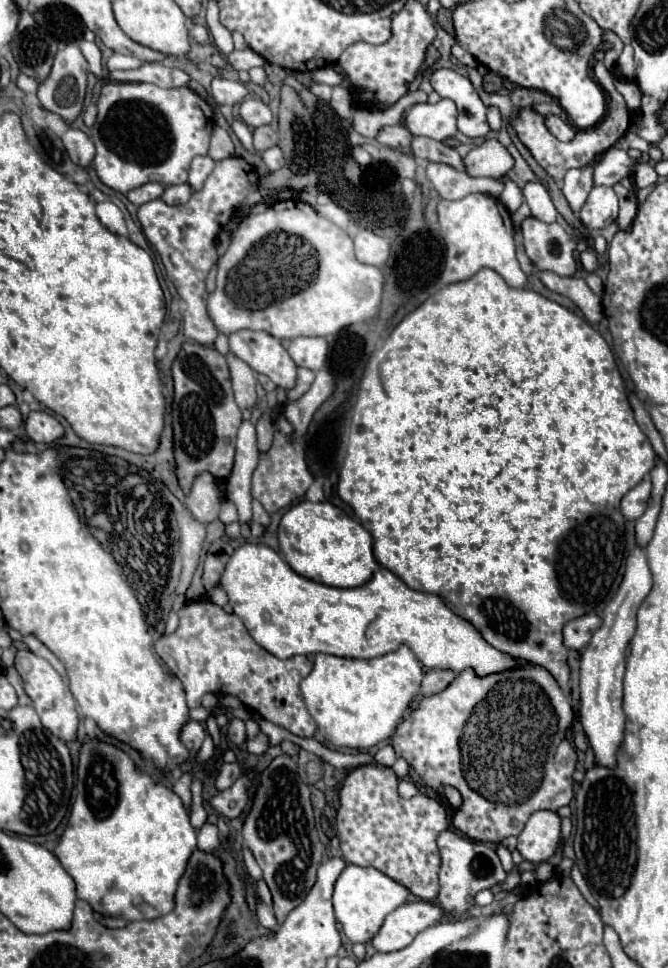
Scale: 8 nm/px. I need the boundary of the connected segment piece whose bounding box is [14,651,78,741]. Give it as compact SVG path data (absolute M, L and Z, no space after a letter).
M16 651L14 669L20 673L24 681L24 689L28 697L32 699L32 705L36 713L40 715L40 721L46 729L50 729L56 737L62 737L62 741L74 741L76 729L78 729L78 713L76 713L76 701L68 689L68 685L62 681L62 677L56 673L56 669L42 657L34 655L32 651Z

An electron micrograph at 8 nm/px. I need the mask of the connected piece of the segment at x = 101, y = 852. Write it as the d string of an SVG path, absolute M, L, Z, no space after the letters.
M86 737L80 747L76 793L68 823L54 849L64 871L76 883L76 897L102 915L122 917L126 921L156 919L170 913L174 909L178 879L186 869L190 853L196 849L196 829L188 821L182 799L154 777L138 771L128 753L96 737Z

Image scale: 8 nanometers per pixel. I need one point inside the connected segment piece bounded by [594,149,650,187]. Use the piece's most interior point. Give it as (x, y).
(615, 165)

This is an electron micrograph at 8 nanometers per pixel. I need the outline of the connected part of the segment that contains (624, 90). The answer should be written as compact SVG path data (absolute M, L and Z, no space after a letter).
M616 87L616 91L624 97L626 101L626 107L630 113L634 113L636 109L640 109L640 103L642 103L642 93L638 87Z

